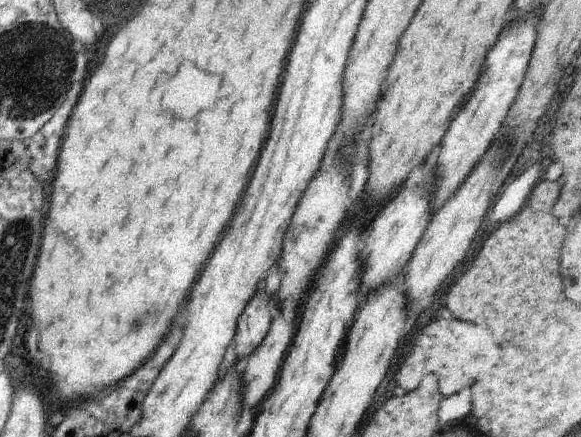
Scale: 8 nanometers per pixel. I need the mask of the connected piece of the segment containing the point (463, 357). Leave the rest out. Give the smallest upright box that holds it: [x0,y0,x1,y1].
[396,319,498,397]

